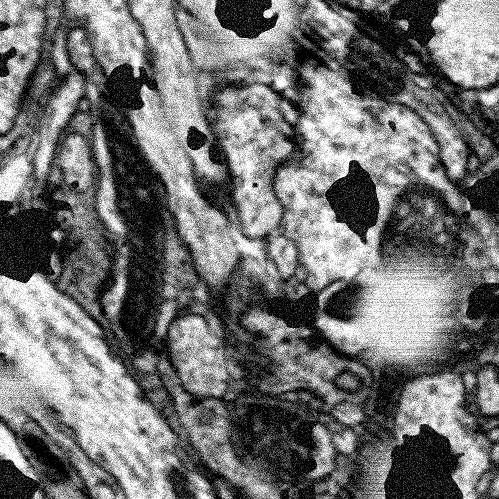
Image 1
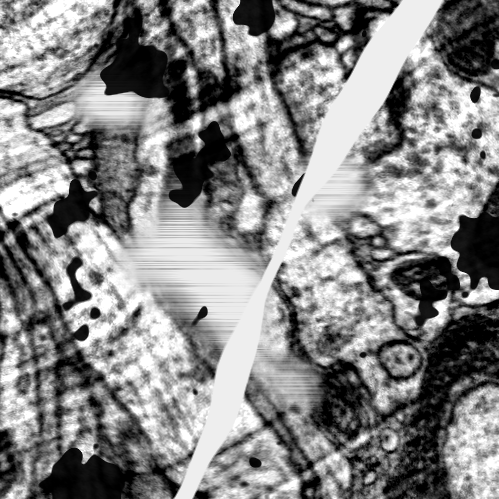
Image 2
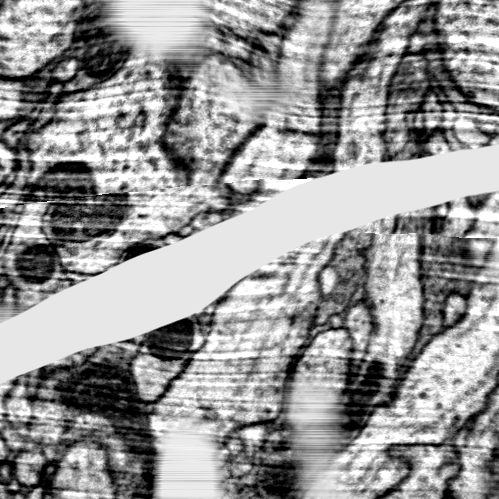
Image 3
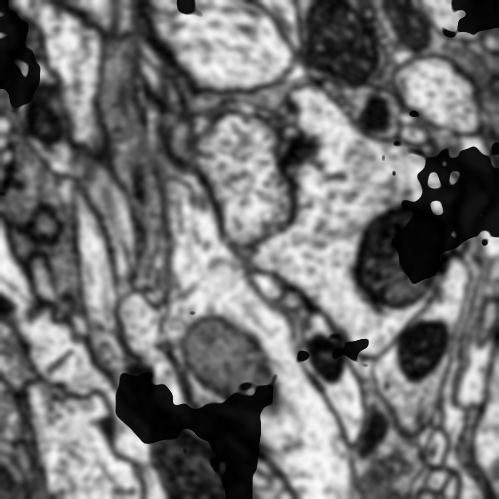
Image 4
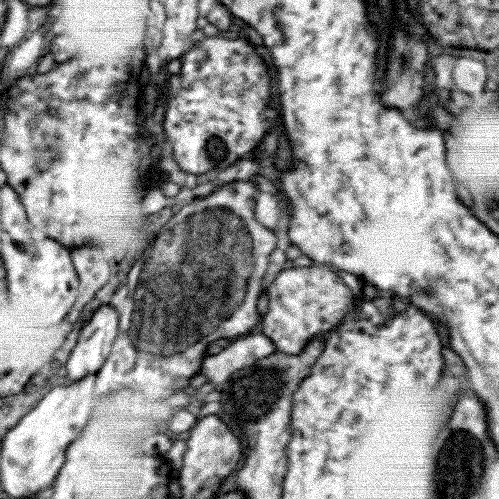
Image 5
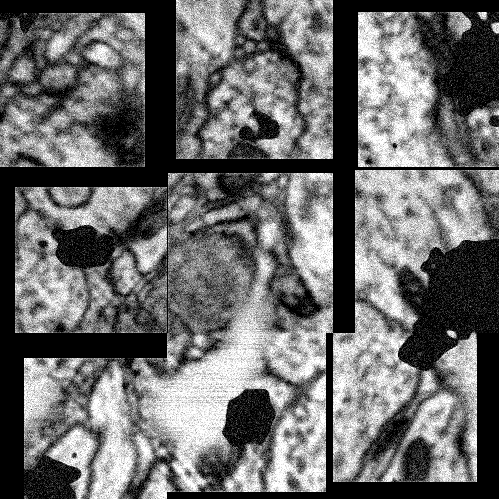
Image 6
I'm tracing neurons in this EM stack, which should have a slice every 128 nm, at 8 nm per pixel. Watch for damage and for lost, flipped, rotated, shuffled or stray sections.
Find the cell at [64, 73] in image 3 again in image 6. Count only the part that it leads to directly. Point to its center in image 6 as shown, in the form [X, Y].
[57, 79]

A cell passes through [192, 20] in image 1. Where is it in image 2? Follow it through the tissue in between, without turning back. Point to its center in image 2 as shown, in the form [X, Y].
[280, 22]

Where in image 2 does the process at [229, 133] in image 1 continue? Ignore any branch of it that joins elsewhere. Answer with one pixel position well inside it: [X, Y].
[313, 82]

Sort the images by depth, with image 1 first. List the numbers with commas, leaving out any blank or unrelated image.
1, 2, 3, 4, 5, 6

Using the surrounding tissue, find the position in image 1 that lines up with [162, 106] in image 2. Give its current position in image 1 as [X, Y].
[114, 167]

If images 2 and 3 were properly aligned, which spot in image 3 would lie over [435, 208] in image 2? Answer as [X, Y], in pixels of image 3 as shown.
[166, 194]

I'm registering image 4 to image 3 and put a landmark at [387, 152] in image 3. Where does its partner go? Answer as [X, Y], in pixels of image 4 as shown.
[53, 146]

